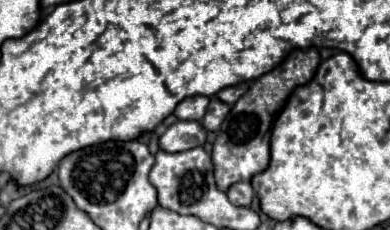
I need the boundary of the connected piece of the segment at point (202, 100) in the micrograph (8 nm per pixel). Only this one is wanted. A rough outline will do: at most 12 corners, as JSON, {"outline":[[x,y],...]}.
{"outline":[[207,96],[185,98],[173,114],[179,120],[201,122]]}

